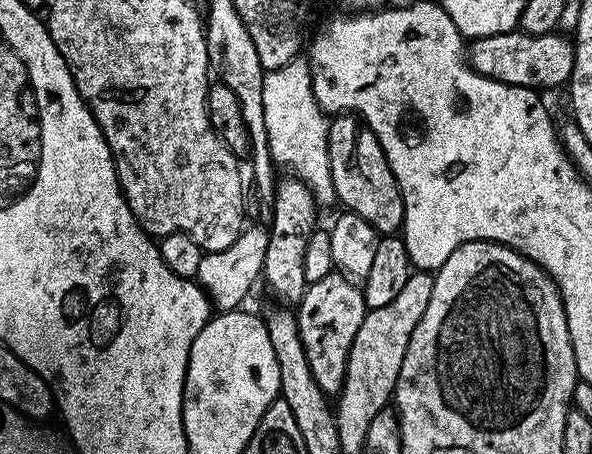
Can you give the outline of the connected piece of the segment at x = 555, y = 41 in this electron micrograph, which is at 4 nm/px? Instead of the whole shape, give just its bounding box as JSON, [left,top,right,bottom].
[470,31,576,91]

